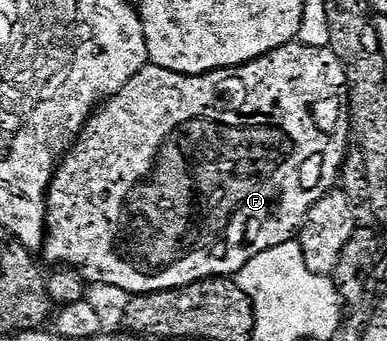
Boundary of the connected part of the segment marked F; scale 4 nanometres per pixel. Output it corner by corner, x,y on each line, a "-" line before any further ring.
299,42
285,43
280,49
269,51
250,63
239,67
221,67
205,75
181,75
163,67
141,67
124,85
101,104
90,116
86,126
66,152
54,172
50,190
46,192
46,228
41,254
50,265
65,265
76,269
87,284
116,285
132,297
153,291
170,291
174,287
192,285
201,279
234,277
260,253
276,245
291,242
306,220
308,209
330,191
344,171
348,154
348,104
346,101
346,74
336,57
327,47
303,47

